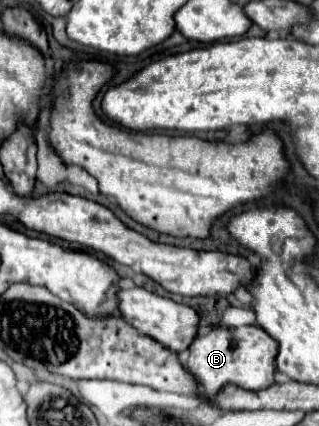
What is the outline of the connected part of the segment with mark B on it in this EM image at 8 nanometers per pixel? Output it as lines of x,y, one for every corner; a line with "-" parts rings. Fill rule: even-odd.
258,325
248,327
216,327
206,335
198,335
186,359
186,369
198,379
200,389
206,397
218,393
220,387
226,383
236,383
244,389
258,391
274,385
274,371
276,371
276,341

